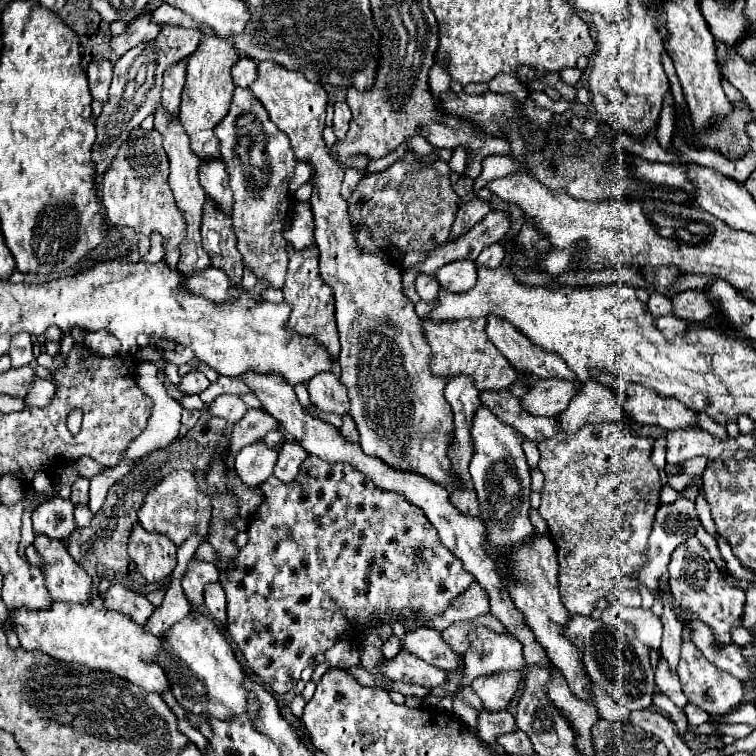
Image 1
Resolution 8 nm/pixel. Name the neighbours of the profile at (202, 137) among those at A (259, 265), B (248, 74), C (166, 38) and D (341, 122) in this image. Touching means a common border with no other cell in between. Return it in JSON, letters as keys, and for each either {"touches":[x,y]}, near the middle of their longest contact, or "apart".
{"A":{"touches":[219,122]},"B":{"touches":[230,71]},"C":{"touches":[196,47]},"D":"apart"}

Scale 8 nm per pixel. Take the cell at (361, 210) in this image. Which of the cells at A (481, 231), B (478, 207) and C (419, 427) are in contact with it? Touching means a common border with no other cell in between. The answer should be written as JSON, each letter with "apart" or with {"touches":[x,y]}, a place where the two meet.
{"A":{"touches":[437,246]},"B":{"touches":[452,223]},"C":{"touches":[356,235]}}

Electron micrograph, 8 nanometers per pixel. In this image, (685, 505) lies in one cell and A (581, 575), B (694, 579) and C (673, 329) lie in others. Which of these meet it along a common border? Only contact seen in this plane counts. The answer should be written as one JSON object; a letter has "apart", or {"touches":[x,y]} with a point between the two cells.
{"A":{"touches":[647,546]},"B":{"touches":[682,543]},"C":"apart"}

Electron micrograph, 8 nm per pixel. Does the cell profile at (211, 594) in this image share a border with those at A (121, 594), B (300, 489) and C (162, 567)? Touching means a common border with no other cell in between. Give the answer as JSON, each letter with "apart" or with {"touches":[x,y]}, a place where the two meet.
{"A":"apart","B":{"touches":[226,601]},"C":"apart"}

